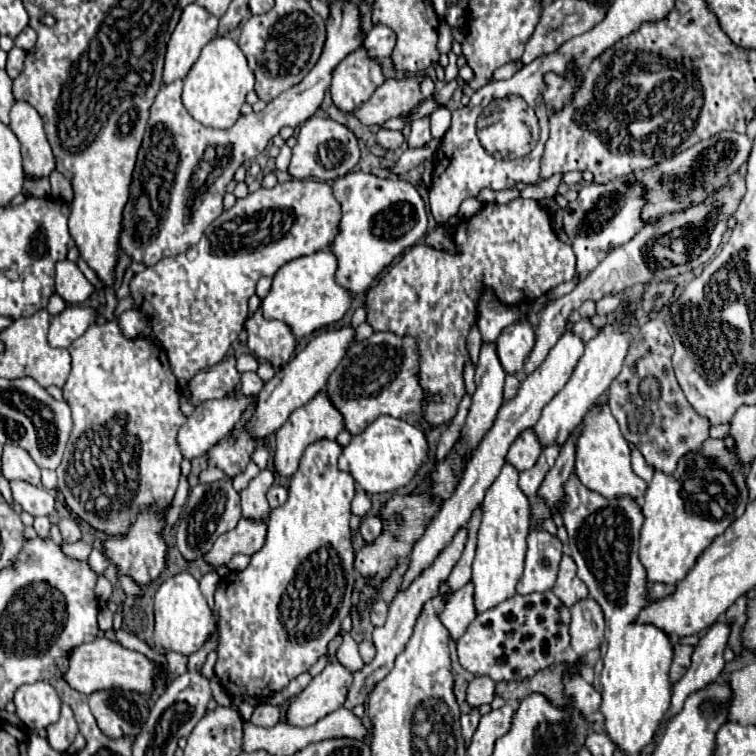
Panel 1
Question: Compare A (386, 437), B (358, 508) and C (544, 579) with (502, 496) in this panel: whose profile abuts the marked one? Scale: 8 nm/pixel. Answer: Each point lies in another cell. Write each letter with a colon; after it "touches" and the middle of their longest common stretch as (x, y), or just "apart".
A: apart
B: apart
C: touches (524, 561)

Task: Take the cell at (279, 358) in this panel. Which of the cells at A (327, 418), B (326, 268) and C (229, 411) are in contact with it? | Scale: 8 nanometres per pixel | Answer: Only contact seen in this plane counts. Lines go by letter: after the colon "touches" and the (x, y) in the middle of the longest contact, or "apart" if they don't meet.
A: apart
B: touches (279, 320)
C: apart

